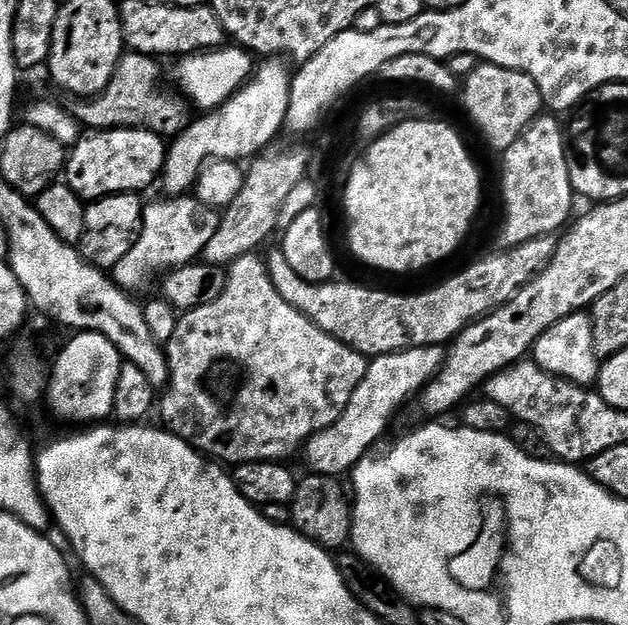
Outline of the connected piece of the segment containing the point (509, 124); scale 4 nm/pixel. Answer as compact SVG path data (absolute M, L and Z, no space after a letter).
M482 62L465 78L460 86L461 94L467 116L482 133L483 140L497 152L512 148L512 144L516 144L520 135L544 110L540 88L536 80L532 80L532 76L528 76L523 70L504 68L491 62Z

